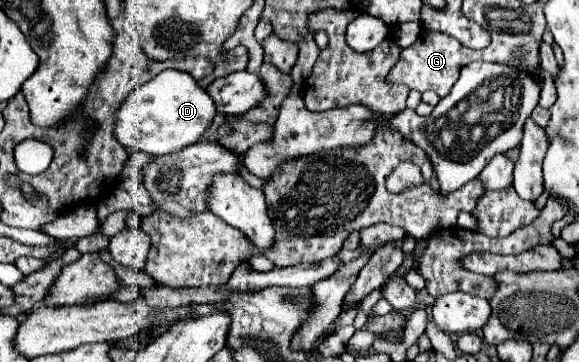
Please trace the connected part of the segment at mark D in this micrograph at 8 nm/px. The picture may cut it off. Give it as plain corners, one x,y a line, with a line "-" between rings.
163,70
147,86
135,90
117,112
115,138
131,152
141,150
151,156
179,152
201,140
215,118
215,102
199,82
183,70

